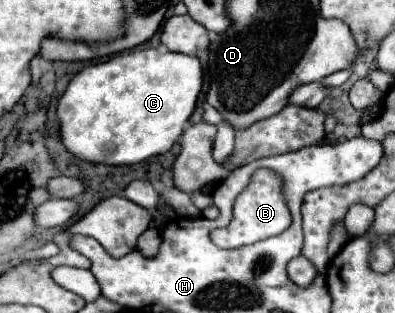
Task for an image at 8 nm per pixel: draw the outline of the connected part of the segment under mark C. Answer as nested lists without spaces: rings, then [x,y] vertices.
[[[146,48],[122,52],[106,62],[90,64],[78,72],[68,84],[58,102],[60,136],[64,146],[82,160],[112,160],[112,162],[144,162],[152,156],[168,152],[188,124],[198,94],[202,90],[202,66],[196,56]]]

